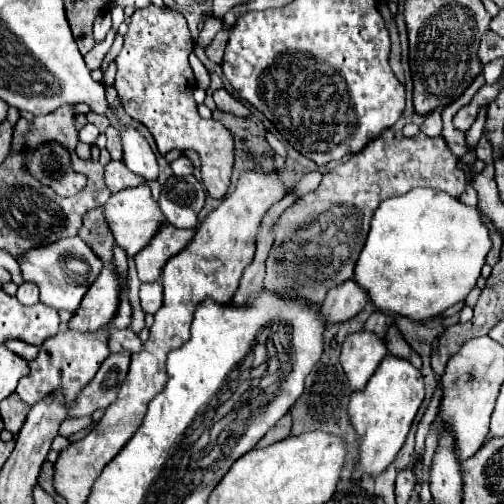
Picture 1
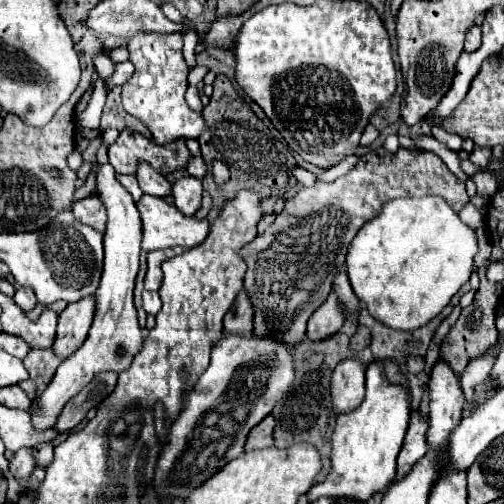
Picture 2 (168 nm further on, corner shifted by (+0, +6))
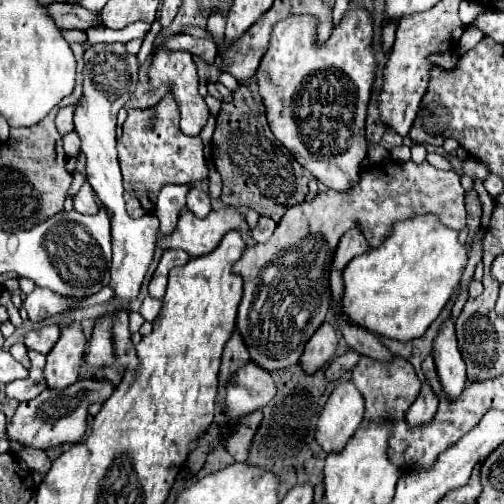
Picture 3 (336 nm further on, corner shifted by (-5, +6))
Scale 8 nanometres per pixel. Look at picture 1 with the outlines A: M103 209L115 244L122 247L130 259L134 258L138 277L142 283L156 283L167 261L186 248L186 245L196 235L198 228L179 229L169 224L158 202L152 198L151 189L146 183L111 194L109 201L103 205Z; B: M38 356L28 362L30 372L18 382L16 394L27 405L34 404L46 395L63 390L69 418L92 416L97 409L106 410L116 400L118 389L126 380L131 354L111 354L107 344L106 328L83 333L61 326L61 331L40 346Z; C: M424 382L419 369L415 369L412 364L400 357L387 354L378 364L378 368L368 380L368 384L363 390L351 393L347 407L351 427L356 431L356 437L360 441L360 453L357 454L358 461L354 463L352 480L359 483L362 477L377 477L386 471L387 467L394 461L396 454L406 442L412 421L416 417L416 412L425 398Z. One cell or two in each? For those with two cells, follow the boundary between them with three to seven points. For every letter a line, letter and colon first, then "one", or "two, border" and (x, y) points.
A: two, border (168, 224), (165, 224), (132, 257)
B: two, border (110, 353), (90, 380), (68, 407)
C: one

